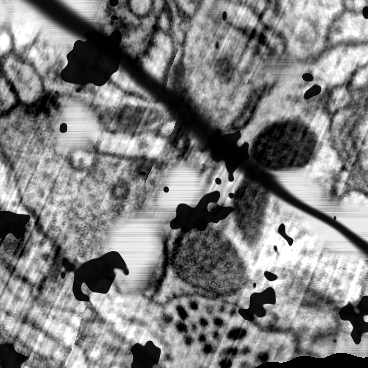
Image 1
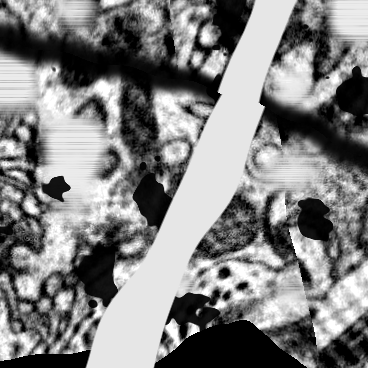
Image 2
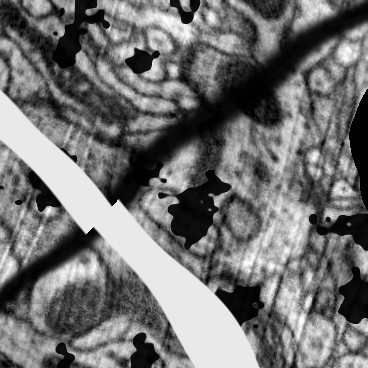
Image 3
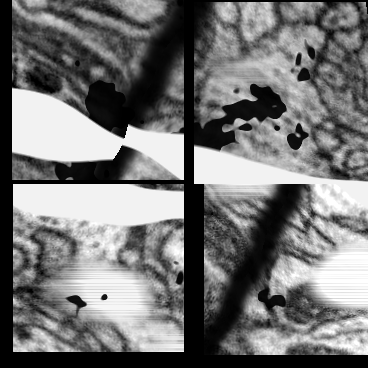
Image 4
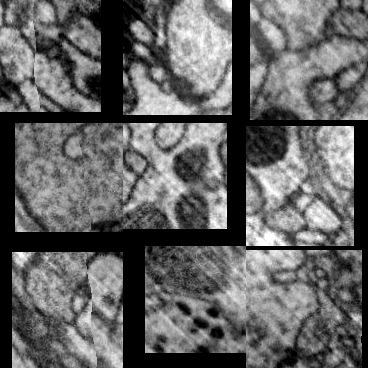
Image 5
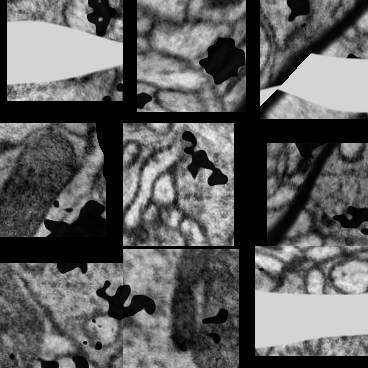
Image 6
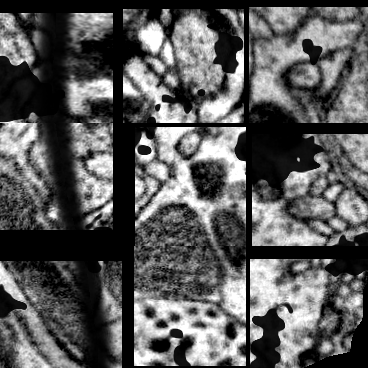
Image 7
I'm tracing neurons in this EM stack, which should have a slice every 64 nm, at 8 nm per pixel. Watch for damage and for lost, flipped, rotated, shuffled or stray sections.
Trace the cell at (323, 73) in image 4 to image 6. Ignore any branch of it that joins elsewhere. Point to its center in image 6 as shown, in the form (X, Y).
(184, 104)

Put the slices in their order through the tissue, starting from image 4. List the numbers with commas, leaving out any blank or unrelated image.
4, 3, 2, 1, 5, 7, 6

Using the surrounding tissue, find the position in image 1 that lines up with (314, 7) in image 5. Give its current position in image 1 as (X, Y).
(319, 9)

